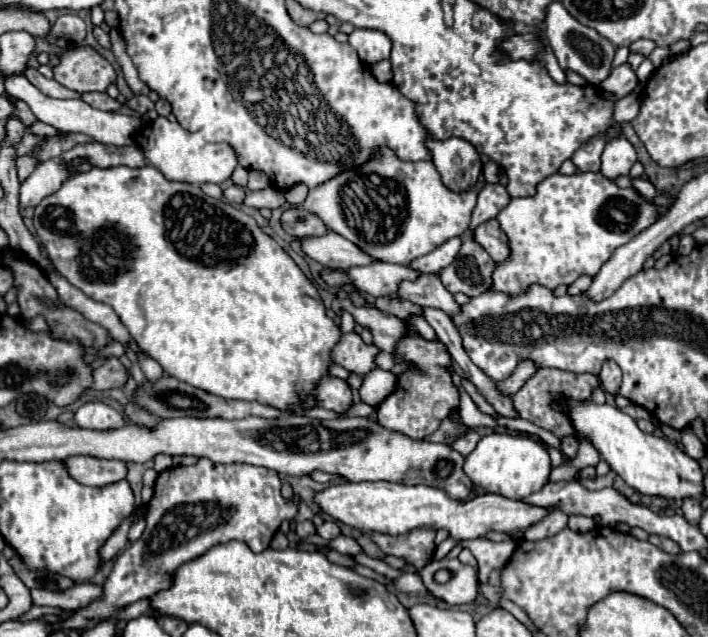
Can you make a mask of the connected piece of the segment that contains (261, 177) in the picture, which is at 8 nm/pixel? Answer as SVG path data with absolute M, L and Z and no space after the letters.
M250 171L250 177L248 177L248 189L268 189L272 187L272 181L262 173L262 171Z

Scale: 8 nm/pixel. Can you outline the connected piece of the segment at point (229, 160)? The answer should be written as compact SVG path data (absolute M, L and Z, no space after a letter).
M158 117L136 133L136 145L144 151L148 163L164 173L166 179L184 183L224 183L238 165L236 151L228 143L206 143L200 131L186 131L180 123Z

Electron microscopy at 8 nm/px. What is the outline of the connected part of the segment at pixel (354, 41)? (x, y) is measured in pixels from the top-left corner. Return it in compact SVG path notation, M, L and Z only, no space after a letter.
M354 29L350 33L350 45L356 49L358 57L366 65L390 59L392 41L386 33L374 29Z

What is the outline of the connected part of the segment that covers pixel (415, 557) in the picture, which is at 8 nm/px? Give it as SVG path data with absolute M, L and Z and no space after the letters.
M412 529L406 535L384 535L384 533L372 533L370 539L388 555L404 557L408 563L412 563L416 569L430 563L434 553L434 531L428 529Z

